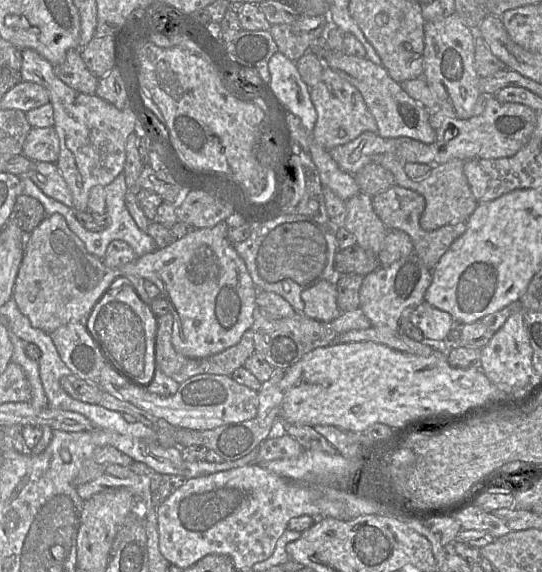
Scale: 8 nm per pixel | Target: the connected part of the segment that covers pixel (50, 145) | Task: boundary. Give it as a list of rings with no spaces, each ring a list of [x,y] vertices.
[[[32,127],[24,142],[22,155],[32,161],[56,164],[59,158],[59,152],[59,138],[54,127]]]

